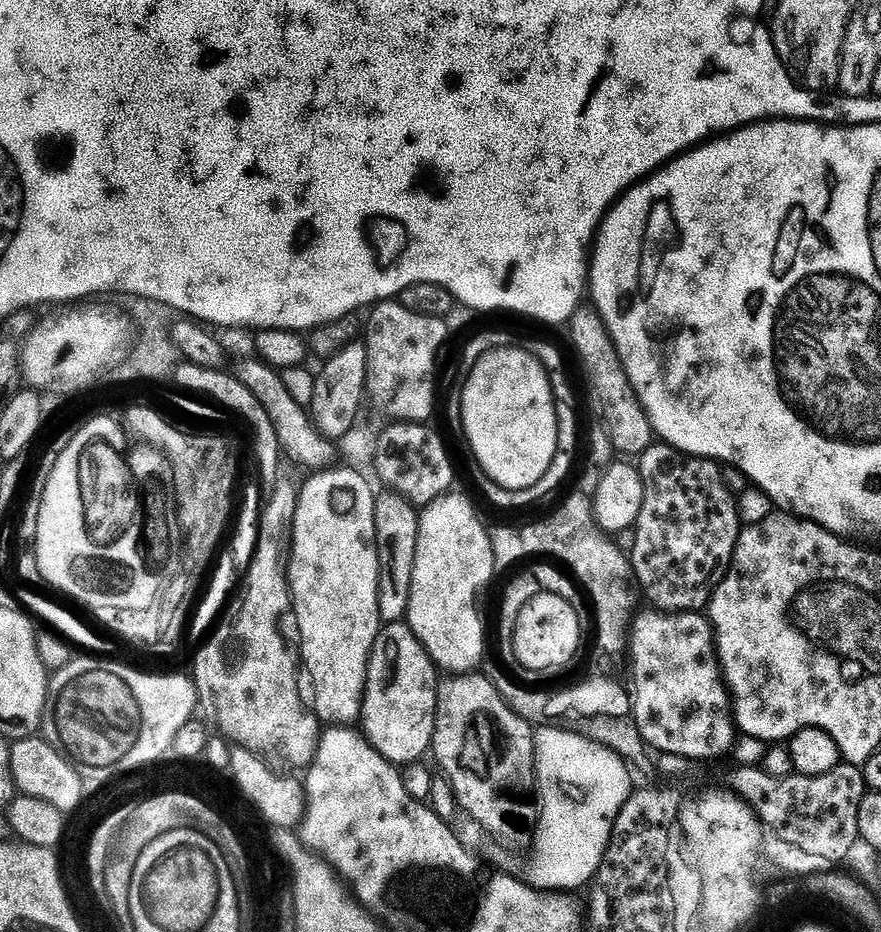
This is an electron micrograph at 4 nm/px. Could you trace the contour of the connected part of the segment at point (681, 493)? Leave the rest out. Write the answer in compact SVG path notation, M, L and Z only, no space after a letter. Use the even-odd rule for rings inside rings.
M654 442L638 458L638 469L644 483L645 498L634 531L637 542L631 558L634 580L653 600L655 607L670 614L678 612L703 613L712 603L716 587L732 567L732 553L742 531L736 509L736 496L726 488L721 465L708 457L689 456L672 445Z

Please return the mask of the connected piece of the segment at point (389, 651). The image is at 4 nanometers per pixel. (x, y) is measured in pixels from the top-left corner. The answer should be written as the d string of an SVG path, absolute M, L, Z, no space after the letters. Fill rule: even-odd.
M406 622L398 624L384 624L380 632L376 636L376 641L372 647L372 656L368 659L368 683L364 685L364 711L362 713L362 732L370 741L376 751L381 752L390 763L397 766L407 766L415 764L425 759L424 755L429 755L432 747L432 739L434 738L434 730L436 729L436 694L438 691L438 679L436 680L437 665L432 663L431 656L424 648L424 643L416 637L412 632L412 627Z

